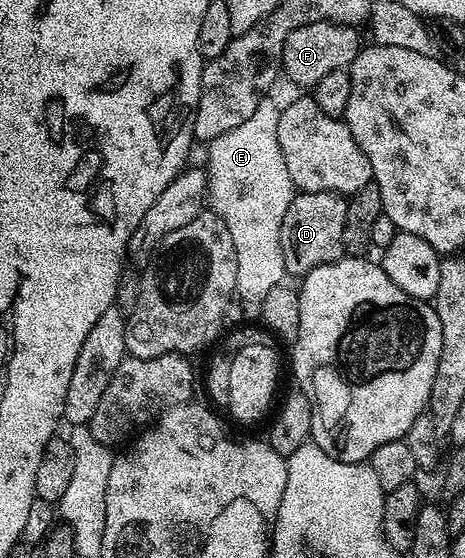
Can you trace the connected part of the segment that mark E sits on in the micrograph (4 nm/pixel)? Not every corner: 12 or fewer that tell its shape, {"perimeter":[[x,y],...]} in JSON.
{"perimeter":[[280,104],[210,140],[207,189],[237,253],[238,298],[284,282],[293,184]]}

